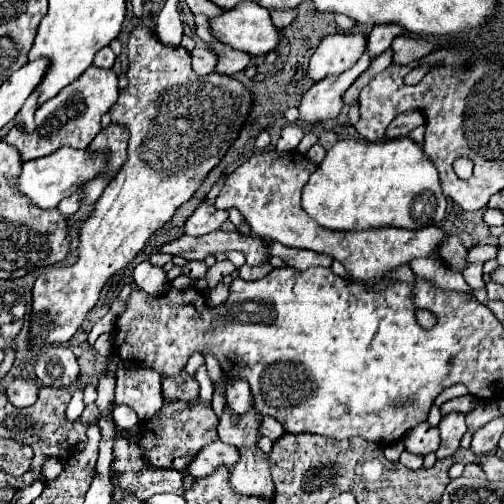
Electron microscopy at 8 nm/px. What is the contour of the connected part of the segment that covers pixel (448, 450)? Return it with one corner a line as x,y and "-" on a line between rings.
451,412
447,414
441,424
439,424
439,432
441,432
441,446
435,452
437,460
443,460
447,456
451,456
457,448
459,448
459,440
465,434
467,426
465,426
465,416
459,412

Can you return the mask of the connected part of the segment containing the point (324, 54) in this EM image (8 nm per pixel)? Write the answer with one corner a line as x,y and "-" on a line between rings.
333,34
321,40
309,64
309,78
319,82
327,76
343,74
365,52
367,38
363,34

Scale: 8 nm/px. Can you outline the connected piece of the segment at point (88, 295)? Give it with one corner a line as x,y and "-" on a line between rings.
137,24
129,36
129,68
127,80
129,84
121,90
117,104
109,110
111,122
127,128
129,144
127,144
127,162
115,174
115,178
107,184
101,198
95,202
87,220
79,230
79,246
77,246
77,262
71,266
51,268
47,274
41,274
33,284
33,308
31,308
31,326
29,326
29,354
39,356
43,348
59,346
71,340
71,336
85,322
89,310
97,304
99,292
105,282
125,268
137,252
145,246
147,238
171,220
175,210
187,202
195,190
201,186
205,176
213,166
219,164
223,154
229,150
233,140
239,134
241,124
245,122
253,96
251,92
233,76
223,76
213,72
213,86
187,86
193,78
191,56
185,48
175,48
163,44
153,30

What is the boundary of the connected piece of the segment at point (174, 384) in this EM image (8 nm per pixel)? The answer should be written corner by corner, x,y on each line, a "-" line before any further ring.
185,370
177,378
163,380
163,398
167,404
171,404
175,400
195,404
197,394
199,394
199,384
191,376
187,376

